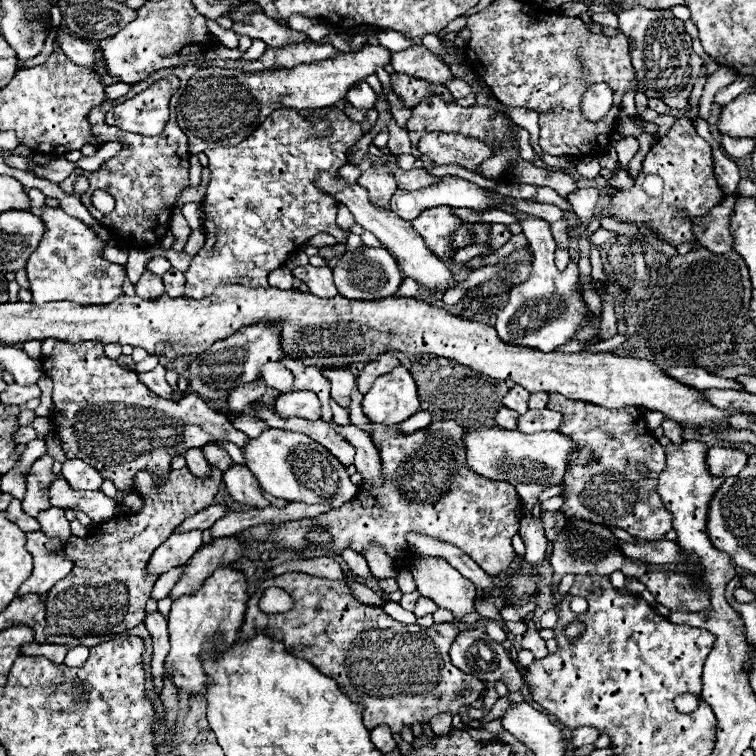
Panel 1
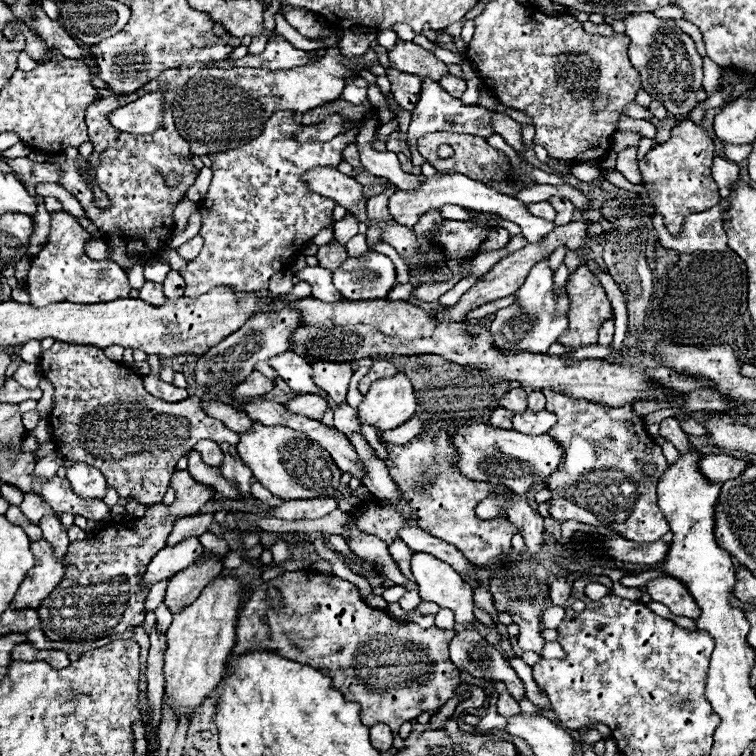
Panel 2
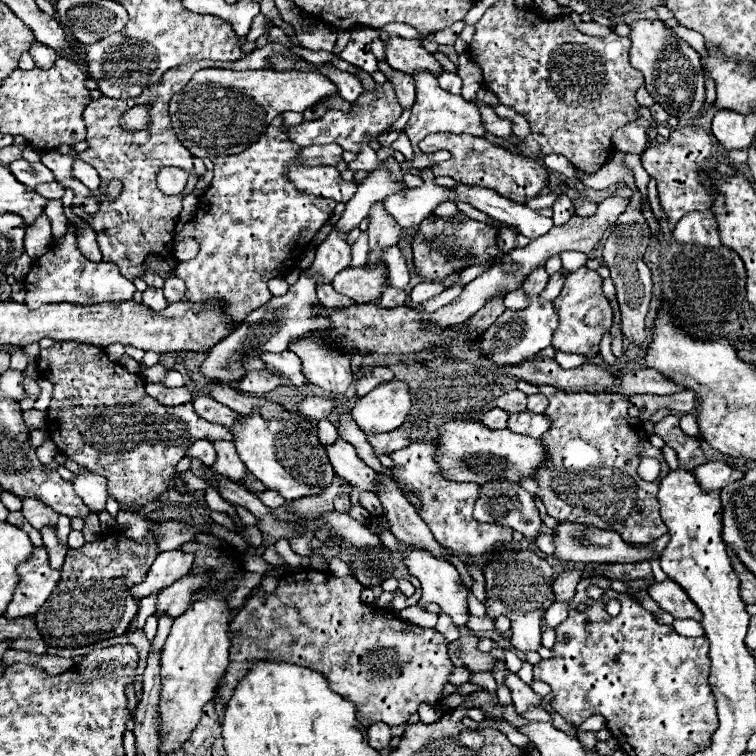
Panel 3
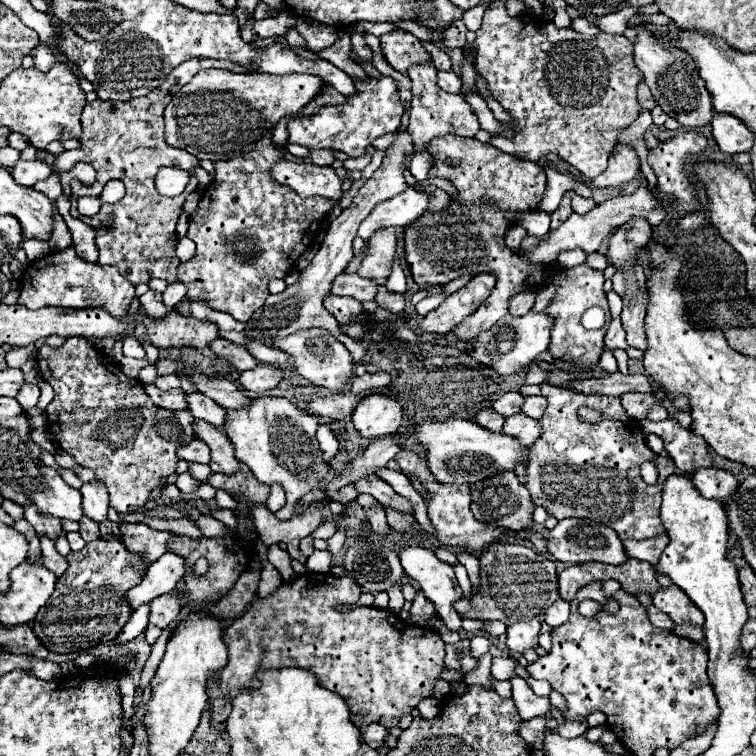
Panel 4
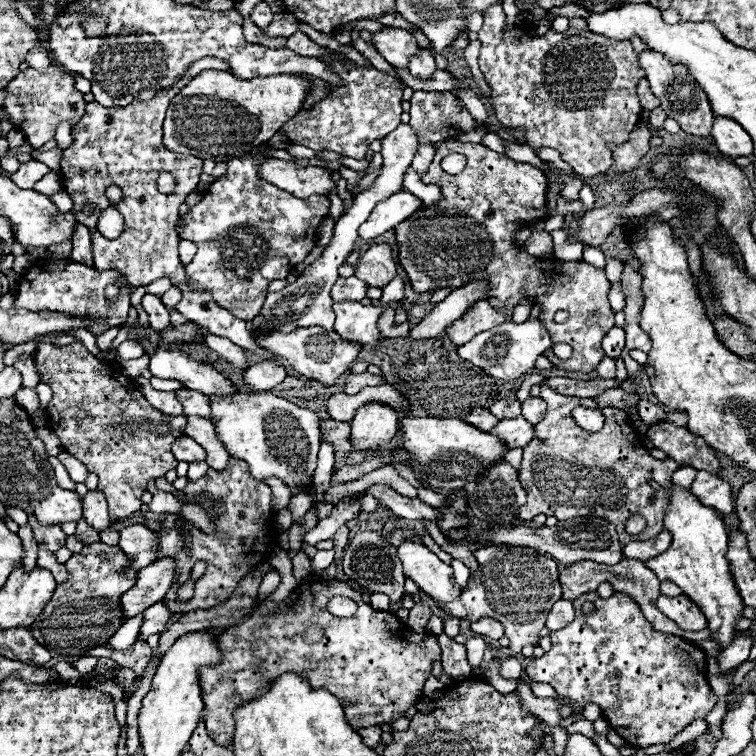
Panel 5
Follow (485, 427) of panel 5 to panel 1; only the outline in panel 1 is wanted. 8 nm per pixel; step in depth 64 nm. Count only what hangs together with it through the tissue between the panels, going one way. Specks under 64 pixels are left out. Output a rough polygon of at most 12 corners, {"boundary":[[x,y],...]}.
{"boundary":[[500,408],[494,416],[496,426],[510,430],[516,428],[518,414]]}

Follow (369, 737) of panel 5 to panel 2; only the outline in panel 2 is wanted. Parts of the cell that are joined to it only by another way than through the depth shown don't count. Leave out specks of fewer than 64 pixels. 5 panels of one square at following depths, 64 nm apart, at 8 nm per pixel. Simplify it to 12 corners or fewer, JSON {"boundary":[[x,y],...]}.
{"boundary":[[386,724],[370,728],[370,742],[378,750],[392,748],[394,734]]}

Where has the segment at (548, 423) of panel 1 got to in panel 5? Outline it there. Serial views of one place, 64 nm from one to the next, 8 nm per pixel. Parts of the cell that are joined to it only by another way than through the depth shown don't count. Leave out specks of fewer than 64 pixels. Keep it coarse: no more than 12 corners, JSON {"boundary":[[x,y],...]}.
{"boundary":[[522,416],[500,420],[492,430],[506,448],[524,446],[534,426]]}

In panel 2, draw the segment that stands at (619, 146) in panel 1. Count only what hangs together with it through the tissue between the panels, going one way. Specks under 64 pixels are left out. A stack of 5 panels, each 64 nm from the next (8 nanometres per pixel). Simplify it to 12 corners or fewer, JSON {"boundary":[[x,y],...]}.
{"boundary":[[636,148],[618,152],[616,170],[630,182],[642,184]]}

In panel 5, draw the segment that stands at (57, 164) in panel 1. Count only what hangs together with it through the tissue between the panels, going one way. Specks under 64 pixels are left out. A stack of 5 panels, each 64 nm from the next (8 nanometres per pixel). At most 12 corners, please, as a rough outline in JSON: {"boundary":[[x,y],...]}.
{"boundary":[[38,160],[20,166],[10,178],[20,188],[34,188],[34,184],[50,172]]}

